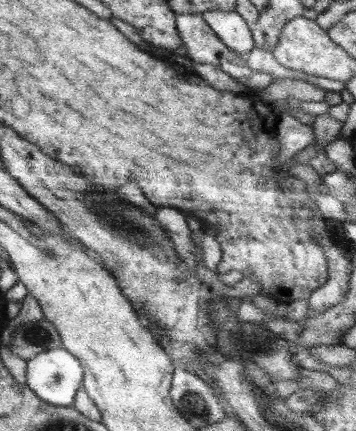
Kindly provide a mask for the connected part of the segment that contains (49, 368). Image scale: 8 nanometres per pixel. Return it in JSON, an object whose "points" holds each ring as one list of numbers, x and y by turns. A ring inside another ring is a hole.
{"points":[[64,347,45,351,27,361,27,388,55,406,73,406,84,379,79,359]]}

